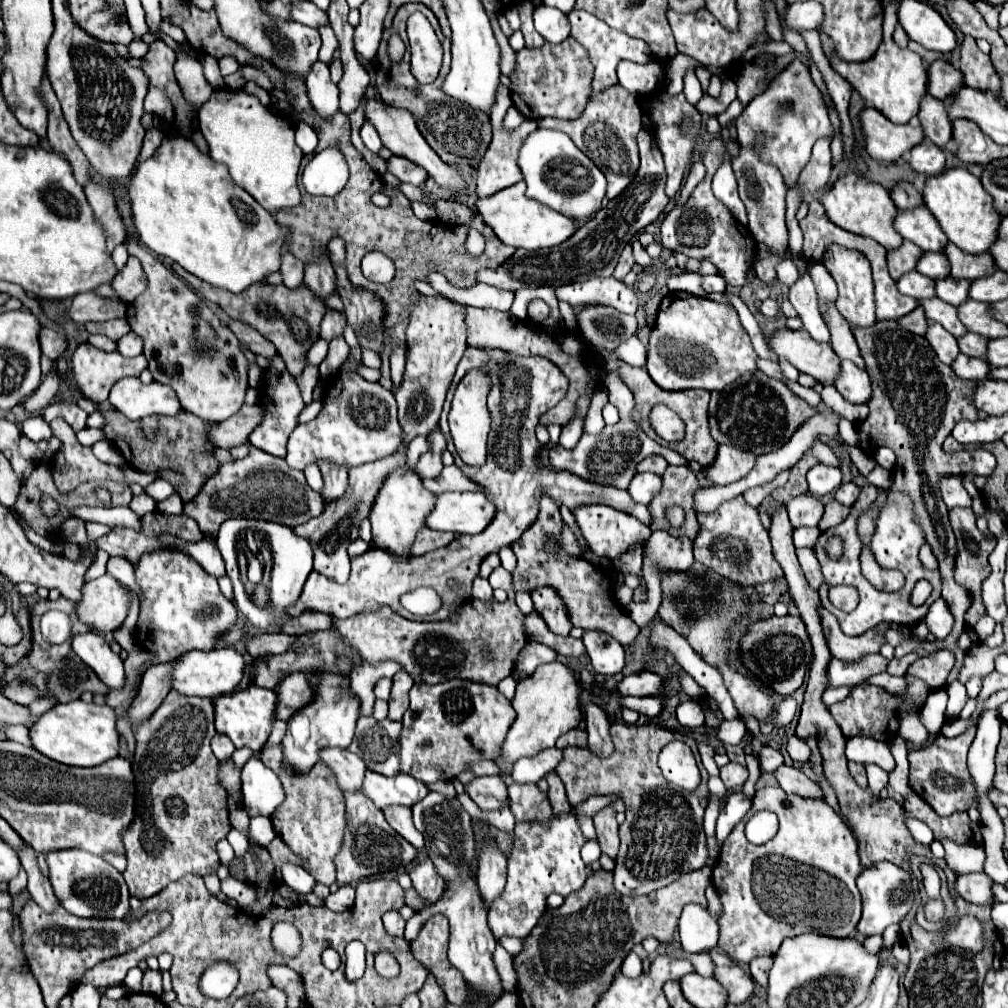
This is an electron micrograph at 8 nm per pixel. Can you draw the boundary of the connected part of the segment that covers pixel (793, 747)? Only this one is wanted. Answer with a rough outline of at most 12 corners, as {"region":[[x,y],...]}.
{"region":[[792,735],[786,749],[794,761],[808,761],[810,747],[804,739]]}

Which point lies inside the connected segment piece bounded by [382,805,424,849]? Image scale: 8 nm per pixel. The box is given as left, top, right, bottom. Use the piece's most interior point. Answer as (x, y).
(400, 818)

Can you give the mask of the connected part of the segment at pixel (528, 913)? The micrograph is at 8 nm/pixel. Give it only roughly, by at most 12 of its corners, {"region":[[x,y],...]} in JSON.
{"region":[[574,813],[516,823],[488,925],[526,937],[588,879]]}

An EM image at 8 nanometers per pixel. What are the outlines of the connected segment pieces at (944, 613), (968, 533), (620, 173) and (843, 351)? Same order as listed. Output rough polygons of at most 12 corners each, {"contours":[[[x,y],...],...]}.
{"contours":[[[942,597],[930,605],[926,625],[938,639],[950,635],[954,615]],[[972,509],[950,511],[958,555],[954,579],[972,605],[964,615],[974,625],[984,615],[980,585],[990,575],[996,547]],[[592,91],[574,121],[544,117],[608,179],[608,199],[640,163],[638,97]],[[828,305],[826,325],[832,333],[830,345],[842,359],[864,369],[850,327]]]}

